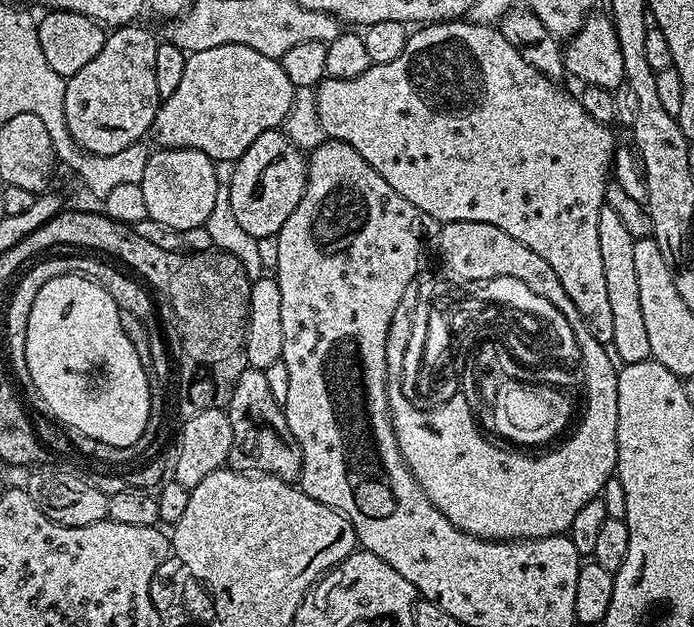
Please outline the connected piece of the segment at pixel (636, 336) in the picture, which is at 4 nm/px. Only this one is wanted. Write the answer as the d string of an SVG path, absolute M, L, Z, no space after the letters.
M607 206L601 208L598 218L598 246L602 250L602 270L606 274L606 295L610 298L610 311L614 317L614 338L612 345L618 350L622 365L642 362L651 357L650 337L646 334L646 321L642 319L642 301L638 299L638 277L634 271L634 237L625 224Z

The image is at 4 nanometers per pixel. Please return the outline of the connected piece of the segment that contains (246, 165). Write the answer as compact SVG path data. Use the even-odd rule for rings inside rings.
M273 130L258 134L254 142L235 161L232 177L227 181L230 186L230 206L238 217L242 230L261 242L275 237L281 226L294 214L294 206L302 202L302 194L308 181L308 162L305 153L290 142L283 131Z

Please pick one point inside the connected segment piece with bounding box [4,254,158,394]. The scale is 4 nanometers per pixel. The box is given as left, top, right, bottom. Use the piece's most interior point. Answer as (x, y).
(128, 294)

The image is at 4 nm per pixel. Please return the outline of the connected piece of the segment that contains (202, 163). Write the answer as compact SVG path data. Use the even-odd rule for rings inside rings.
M161 147L144 164L144 169L138 175L138 183L146 201L148 219L162 226L170 226L174 230L190 230L205 227L210 218L210 210L214 210L214 194L218 194L221 181L216 177L217 165L206 154L193 148Z

